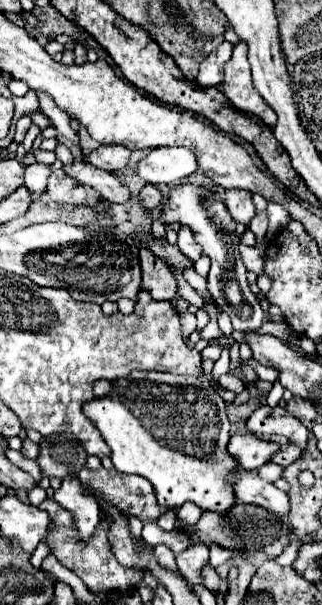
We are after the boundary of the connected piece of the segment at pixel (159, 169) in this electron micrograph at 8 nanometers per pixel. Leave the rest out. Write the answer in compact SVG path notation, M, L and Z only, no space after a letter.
M159 147L137 163L137 173L147 183L175 183L199 169L195 153L187 147Z

